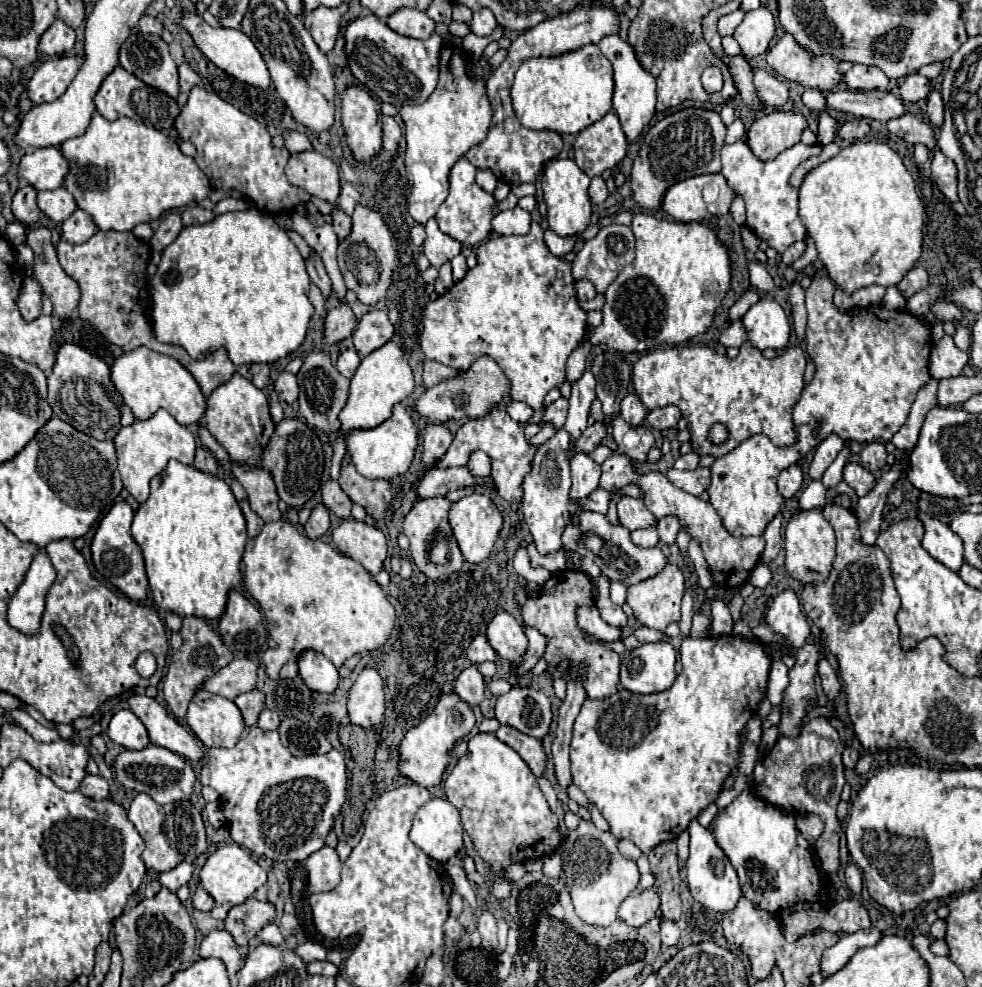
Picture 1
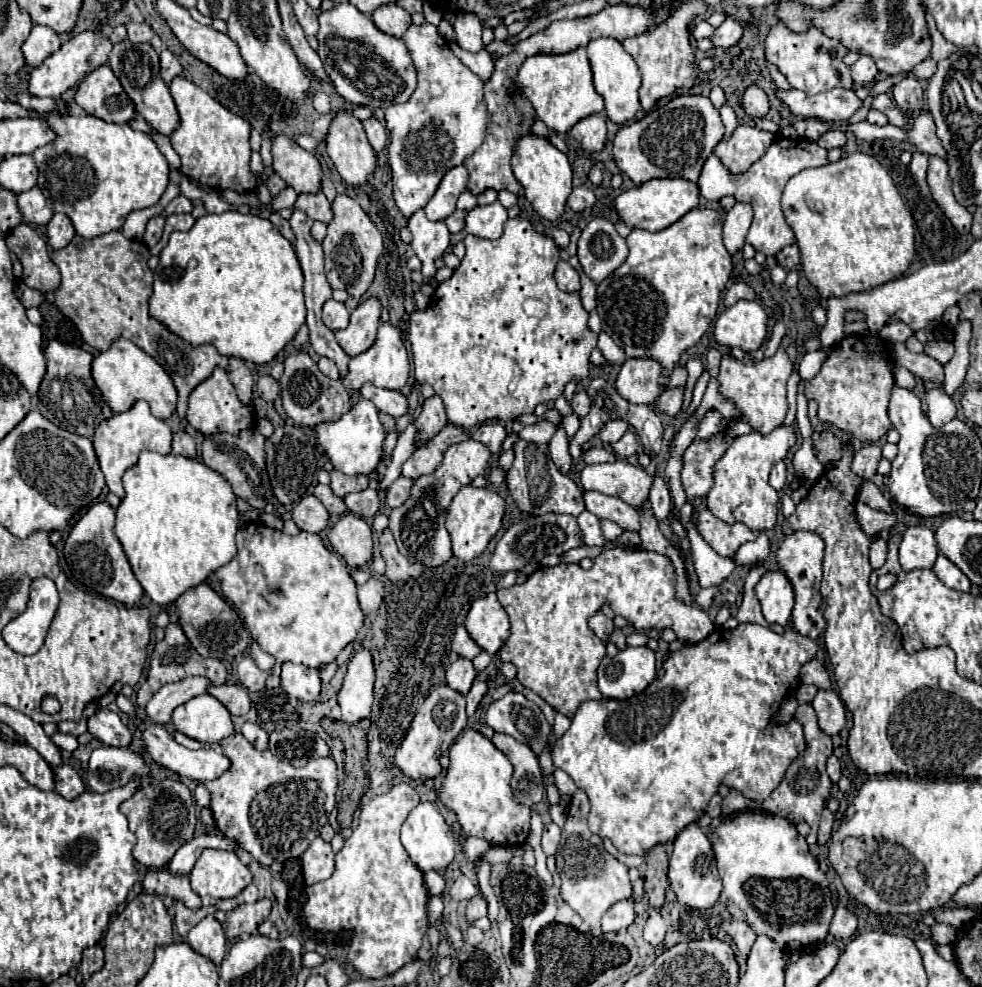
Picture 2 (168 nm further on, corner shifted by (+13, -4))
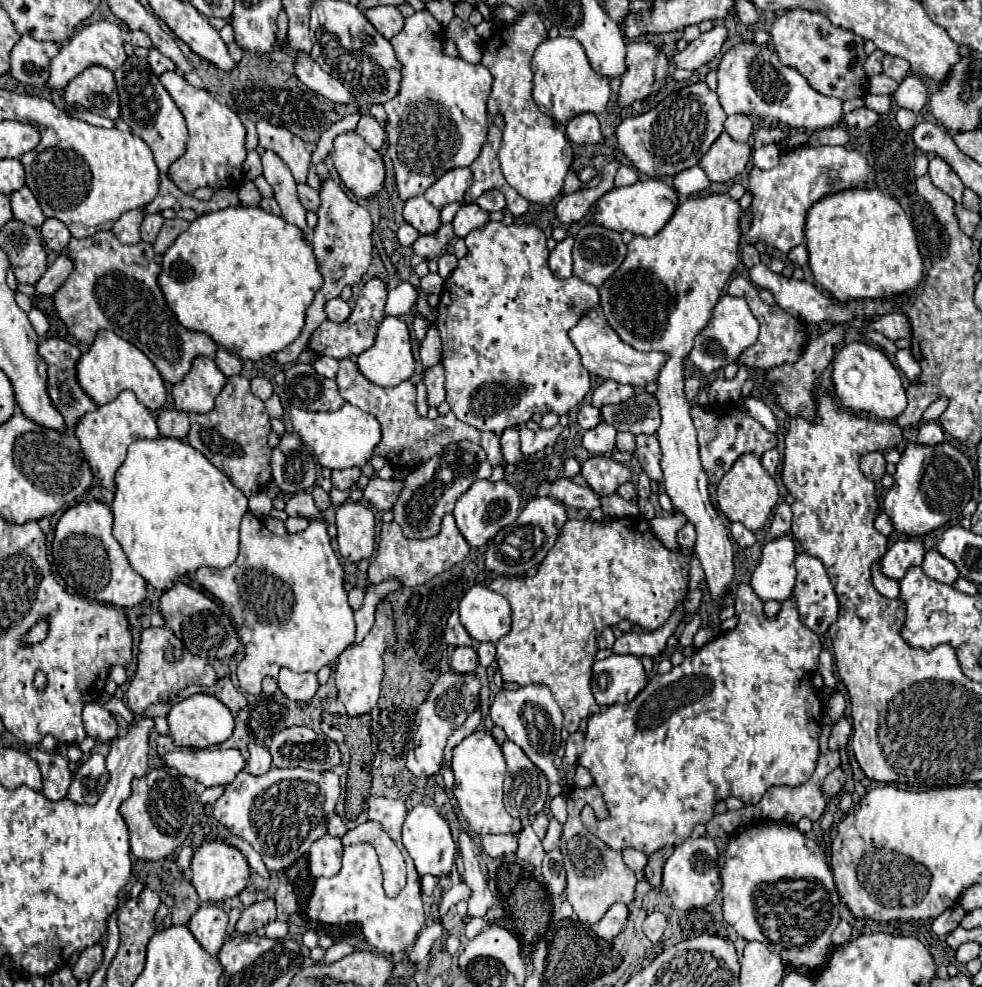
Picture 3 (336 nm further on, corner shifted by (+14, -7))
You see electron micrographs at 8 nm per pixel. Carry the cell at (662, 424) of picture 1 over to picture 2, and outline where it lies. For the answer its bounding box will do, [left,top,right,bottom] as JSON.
[656,388,684,418]

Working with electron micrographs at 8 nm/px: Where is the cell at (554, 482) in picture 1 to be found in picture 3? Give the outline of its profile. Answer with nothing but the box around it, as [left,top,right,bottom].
[501,427,525,463]

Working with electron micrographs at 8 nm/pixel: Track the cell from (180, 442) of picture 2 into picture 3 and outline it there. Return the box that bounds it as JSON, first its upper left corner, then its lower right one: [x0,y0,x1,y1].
[157,409,189,439]

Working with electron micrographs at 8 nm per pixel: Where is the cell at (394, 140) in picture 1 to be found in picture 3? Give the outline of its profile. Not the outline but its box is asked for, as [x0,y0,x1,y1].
[355,115,385,149]

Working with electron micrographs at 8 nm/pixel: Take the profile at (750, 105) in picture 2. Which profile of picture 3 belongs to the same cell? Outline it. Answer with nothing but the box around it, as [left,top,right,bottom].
[725,115,751,143]

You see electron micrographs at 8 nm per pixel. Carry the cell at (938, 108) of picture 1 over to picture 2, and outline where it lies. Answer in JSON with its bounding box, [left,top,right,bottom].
[906,110,946,158]

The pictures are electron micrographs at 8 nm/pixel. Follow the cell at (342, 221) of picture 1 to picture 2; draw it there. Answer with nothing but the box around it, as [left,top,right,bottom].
[298,192,332,224]

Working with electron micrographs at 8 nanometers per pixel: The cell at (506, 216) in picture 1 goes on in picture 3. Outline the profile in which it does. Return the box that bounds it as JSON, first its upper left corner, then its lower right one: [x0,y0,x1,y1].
[451,203,489,237]

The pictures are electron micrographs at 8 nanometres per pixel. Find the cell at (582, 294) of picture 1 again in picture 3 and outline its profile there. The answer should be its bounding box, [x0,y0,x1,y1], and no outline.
[549,235,573,279]

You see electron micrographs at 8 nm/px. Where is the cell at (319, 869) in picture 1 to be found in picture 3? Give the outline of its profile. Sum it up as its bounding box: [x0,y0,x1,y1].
[309,835,343,877]

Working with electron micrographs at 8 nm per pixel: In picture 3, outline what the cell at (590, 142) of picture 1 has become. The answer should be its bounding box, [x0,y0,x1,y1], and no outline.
[565,113,603,145]

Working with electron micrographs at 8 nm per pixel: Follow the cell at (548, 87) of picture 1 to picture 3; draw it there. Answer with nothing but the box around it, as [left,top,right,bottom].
[531,37,611,123]

